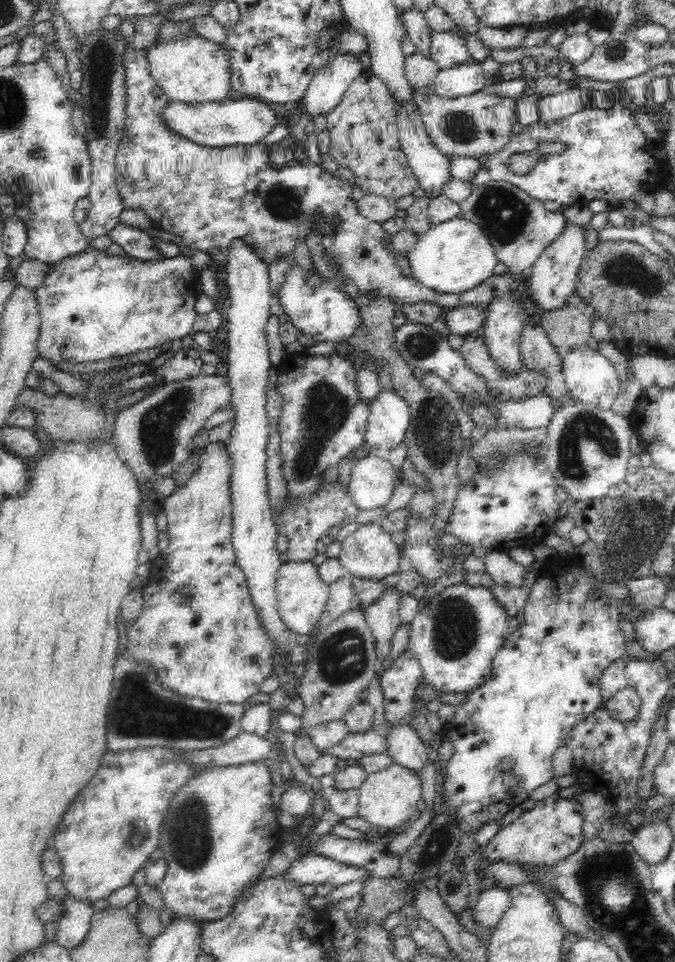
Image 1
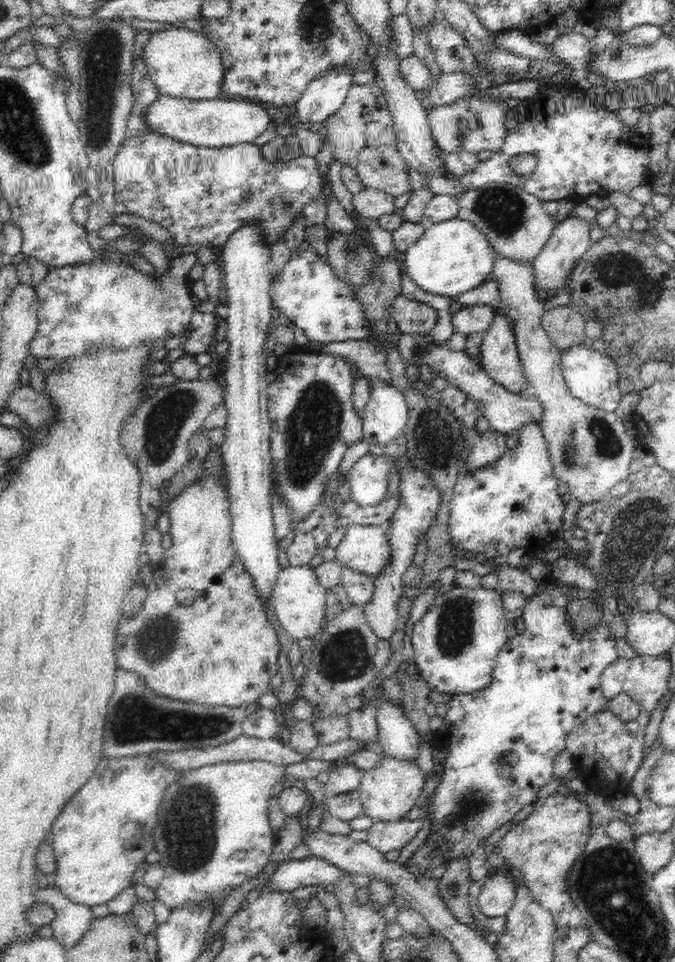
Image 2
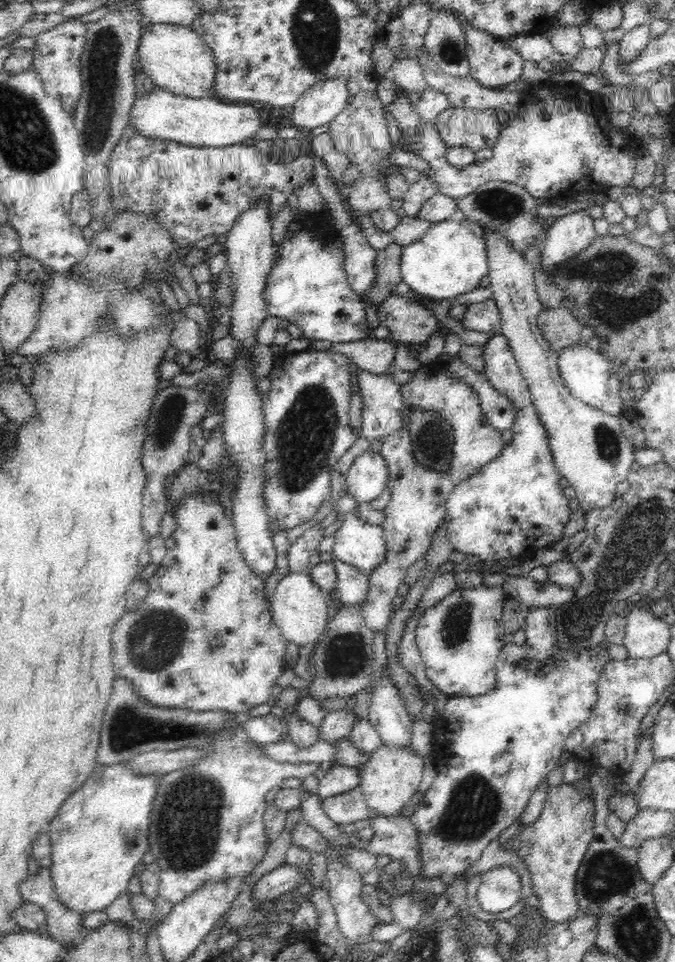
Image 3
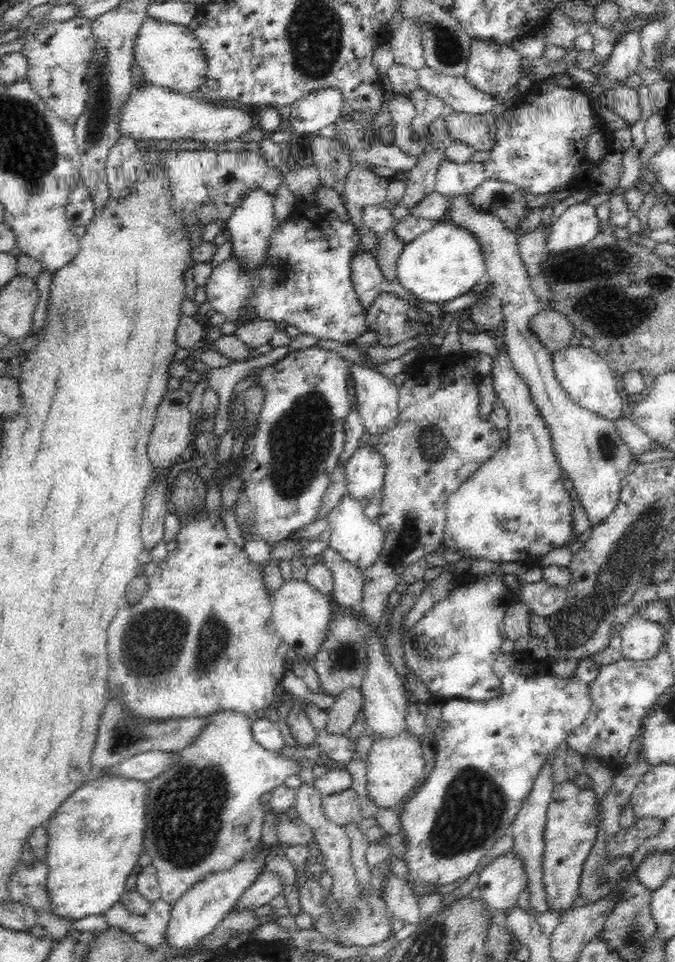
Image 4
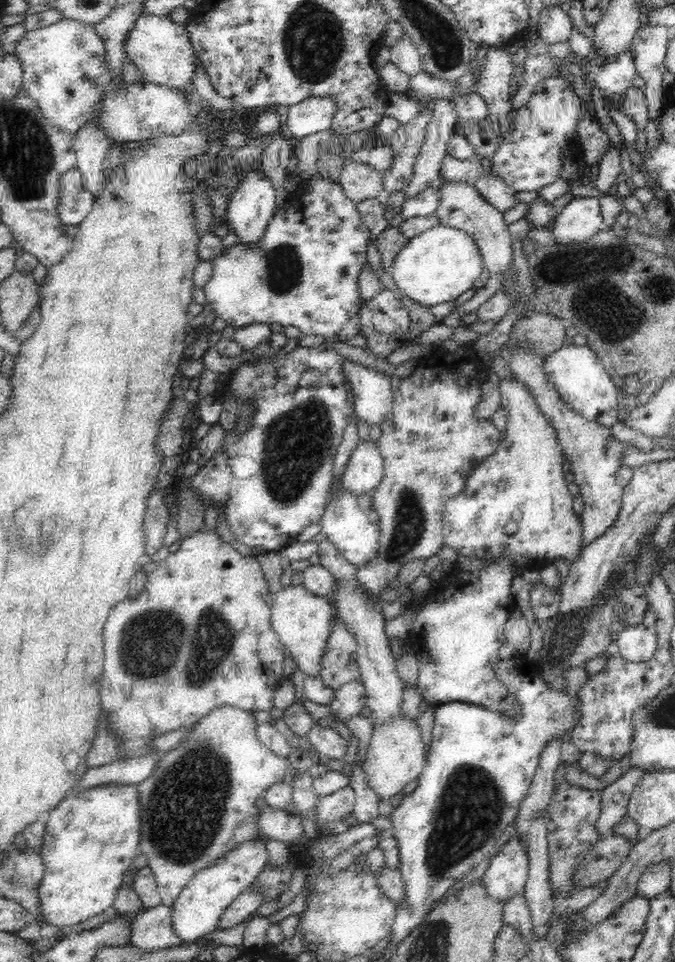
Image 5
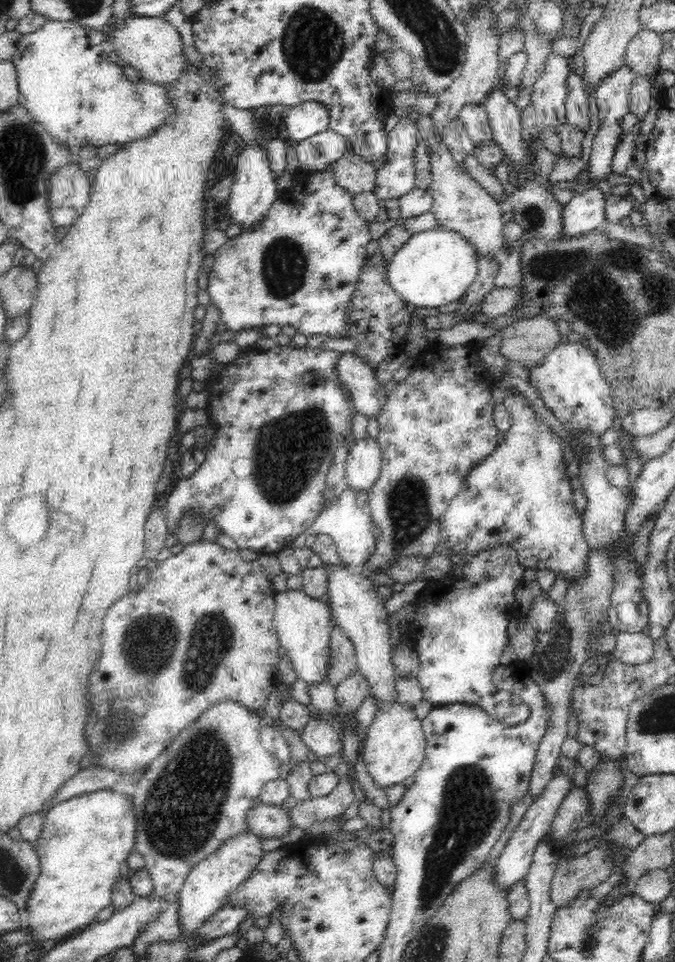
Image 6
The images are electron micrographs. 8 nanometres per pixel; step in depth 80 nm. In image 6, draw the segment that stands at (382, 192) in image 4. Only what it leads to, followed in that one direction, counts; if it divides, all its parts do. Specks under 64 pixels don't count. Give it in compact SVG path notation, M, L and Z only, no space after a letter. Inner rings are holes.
M346 152L333 164L335 182L352 196L376 189L376 172L374 164L367 162L354 152Z

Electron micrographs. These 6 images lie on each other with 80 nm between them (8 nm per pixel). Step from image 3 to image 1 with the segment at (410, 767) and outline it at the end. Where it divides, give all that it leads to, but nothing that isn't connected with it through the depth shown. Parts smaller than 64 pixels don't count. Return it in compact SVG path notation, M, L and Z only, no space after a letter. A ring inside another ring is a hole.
M392 762L386 770L368 774L359 788L359 807L357 816L364 818L370 828L398 828L407 826L410 816L416 813L416 802L421 798L421 780L419 774L408 767Z

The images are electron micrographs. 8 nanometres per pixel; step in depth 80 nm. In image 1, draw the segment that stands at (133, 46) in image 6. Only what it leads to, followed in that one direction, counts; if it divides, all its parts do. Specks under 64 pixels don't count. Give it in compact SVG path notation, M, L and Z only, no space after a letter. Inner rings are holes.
M186 34L166 42L155 41L146 49L152 78L172 102L188 104L202 102L220 102L230 98L230 76L232 67L222 44L201 37Z

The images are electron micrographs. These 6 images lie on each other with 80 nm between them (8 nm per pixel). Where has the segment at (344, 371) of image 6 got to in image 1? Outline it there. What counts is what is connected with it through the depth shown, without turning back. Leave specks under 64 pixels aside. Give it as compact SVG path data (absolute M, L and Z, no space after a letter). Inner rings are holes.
M381 389L371 402L365 444L370 444L375 453L385 455L404 442L409 426L408 404L396 390Z

